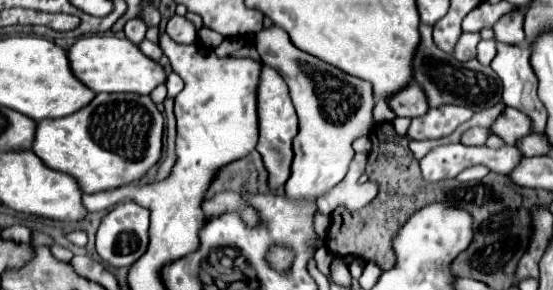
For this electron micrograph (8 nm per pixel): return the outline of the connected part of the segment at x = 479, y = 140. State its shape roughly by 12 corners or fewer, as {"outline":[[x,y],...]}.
{"outline":[[475,127],[463,133],[461,143],[469,147],[483,145],[487,129]]}

